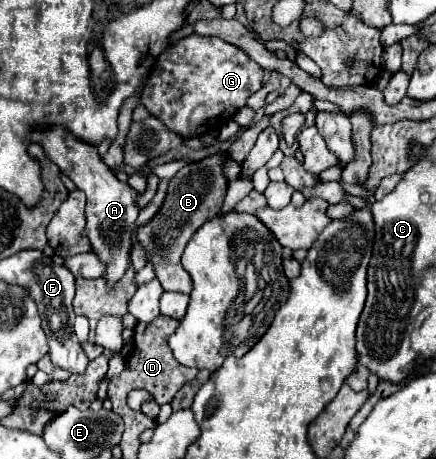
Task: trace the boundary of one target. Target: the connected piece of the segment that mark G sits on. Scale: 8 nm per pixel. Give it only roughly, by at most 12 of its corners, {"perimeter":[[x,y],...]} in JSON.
{"perimeter":[[192,33],[158,57],[140,101],[190,139],[218,131],[264,69]]}

